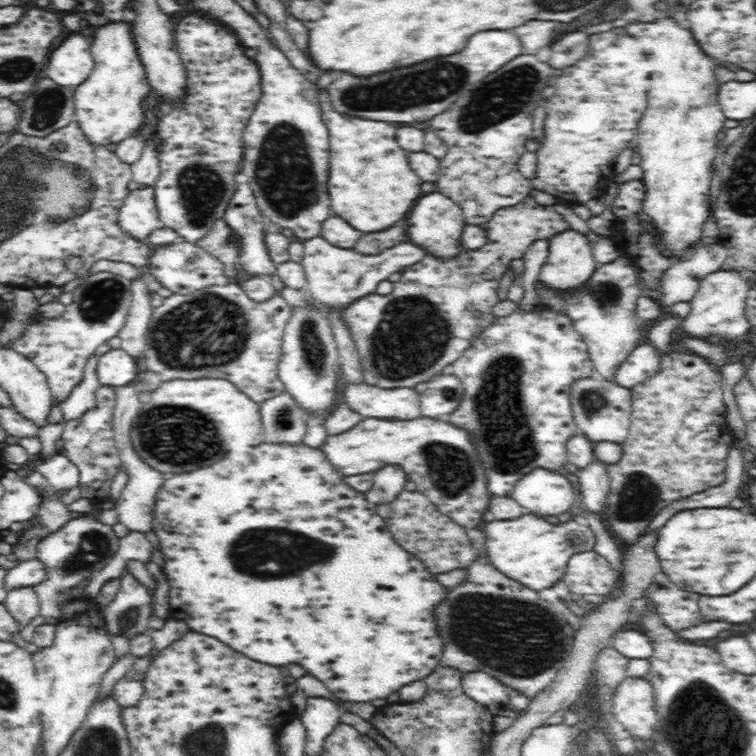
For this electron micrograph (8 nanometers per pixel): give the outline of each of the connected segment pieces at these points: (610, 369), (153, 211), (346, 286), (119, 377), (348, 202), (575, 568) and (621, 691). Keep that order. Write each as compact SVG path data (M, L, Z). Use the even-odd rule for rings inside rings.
M620 256L614 262L597 264L588 283L569 294L558 294L547 290L540 282L534 282L534 289L550 310L570 317L572 326L587 344L590 362L603 381L612 382L619 366L628 358L644 338L644 324L637 315L637 300L643 293L638 286L636 267L627 257Z
M142 187L126 193L116 222L122 231L136 237L146 239L154 230L164 227L157 215L157 206L153 187Z
M321 236L301 242L304 247L301 265L305 268L307 278L306 292L314 297L319 305L325 305L329 310L340 310L354 300L376 292L379 282L388 280L394 272L404 272L427 255L422 247L412 242L397 244L377 255L363 255L354 248L338 248Z
M121 348L109 349L98 359L98 379L102 385L124 386L131 384L143 367Z
M326 92L319 93L318 100L322 106L322 118L330 130L328 194L334 214L363 234L394 226L422 196L422 182L408 166L406 150L396 142L396 126L338 114L332 104L326 102L330 100Z
M596 551L581 552L570 557L568 570L561 579L571 592L580 596L608 596L619 587L616 570Z
M630 677L620 683L611 703L615 720L640 738L652 738L658 723L653 686L644 678Z

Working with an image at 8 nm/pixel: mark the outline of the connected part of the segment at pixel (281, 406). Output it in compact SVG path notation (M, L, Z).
M278 392L276 396L259 403L259 413L265 442L298 444L304 440L306 411L300 409L288 393Z

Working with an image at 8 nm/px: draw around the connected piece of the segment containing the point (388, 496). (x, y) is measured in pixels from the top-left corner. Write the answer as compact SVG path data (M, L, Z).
M386 465L373 473L373 484L365 492L365 497L374 505L393 501L403 490L407 474L396 465Z

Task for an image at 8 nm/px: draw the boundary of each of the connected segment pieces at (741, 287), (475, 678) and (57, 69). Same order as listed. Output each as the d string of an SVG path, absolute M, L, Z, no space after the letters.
M719 271L707 274L696 291L694 298L690 300L690 311L683 318L679 328L681 335L709 340L711 336L722 336L727 339L735 339L737 336L748 332L752 324L745 315L745 302L748 290L753 285L750 281L740 278L738 271Z
M486 672L466 673L461 677L461 687L466 695L477 703L485 705L494 716L511 708L509 704L510 688Z
M72 32L66 40L50 54L44 65L43 75L60 87L79 87L93 69L93 56L86 36Z

